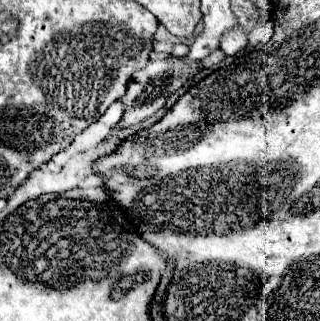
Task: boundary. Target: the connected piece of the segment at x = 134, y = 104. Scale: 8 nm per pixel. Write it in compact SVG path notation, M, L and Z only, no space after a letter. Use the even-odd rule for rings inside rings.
M164 60L148 62L142 70L136 70L130 84L128 92L124 96L126 108L122 116L122 126L130 126L134 122L140 122L160 110L166 104L168 92L172 94L172 70L170 64ZM146 84L146 86L140 86Z

